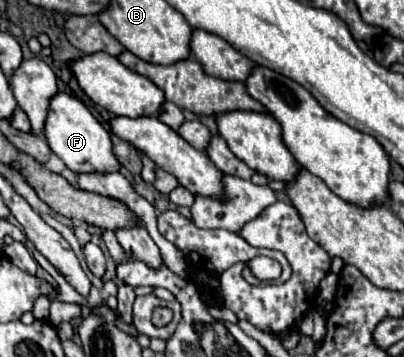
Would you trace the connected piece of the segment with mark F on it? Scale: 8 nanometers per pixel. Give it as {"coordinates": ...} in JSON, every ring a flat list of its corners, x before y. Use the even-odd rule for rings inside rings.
{"coordinates":[[57,92,51,98,47,110,47,124,45,124,45,138,49,148,67,164,73,172,111,172,119,170,119,162,111,150,111,140,107,130,95,120,95,116,85,108,81,100,69,96,65,92]]}

